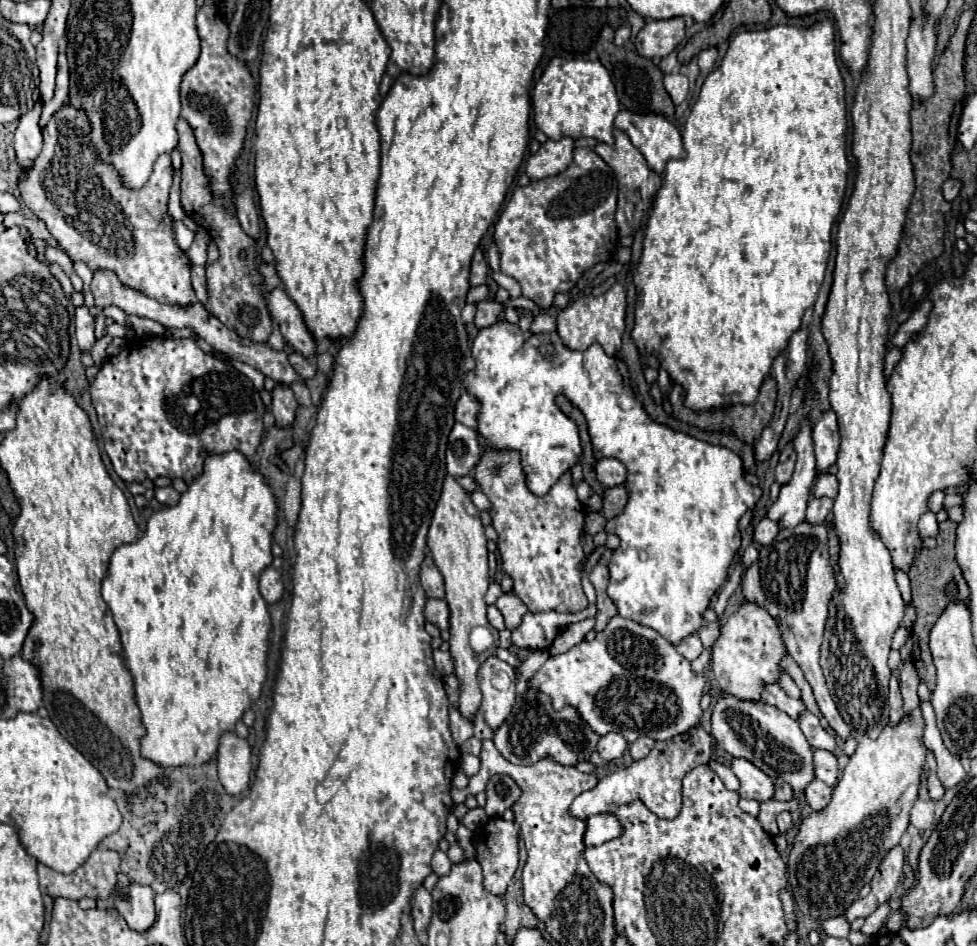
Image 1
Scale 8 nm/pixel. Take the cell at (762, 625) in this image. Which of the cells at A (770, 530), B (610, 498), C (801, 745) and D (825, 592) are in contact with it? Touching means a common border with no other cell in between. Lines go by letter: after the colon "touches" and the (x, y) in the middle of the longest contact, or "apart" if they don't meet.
A: apart
B: apart
C: touches (739, 698)
D: touches (774, 619)

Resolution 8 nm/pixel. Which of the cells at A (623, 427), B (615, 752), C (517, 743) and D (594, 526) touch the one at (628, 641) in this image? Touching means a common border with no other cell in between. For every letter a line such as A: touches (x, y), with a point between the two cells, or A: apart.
A: touches (647, 627)
B: touches (618, 733)
C: touches (564, 706)
D: apart

